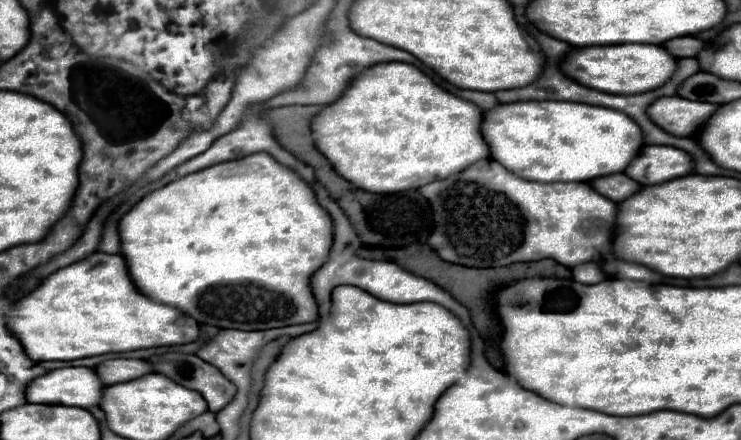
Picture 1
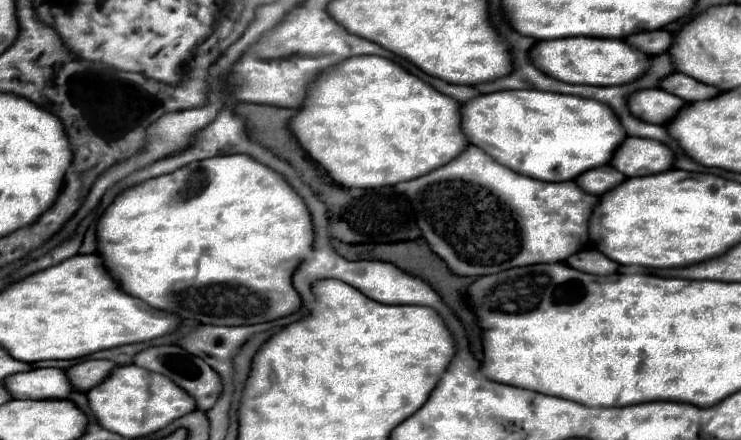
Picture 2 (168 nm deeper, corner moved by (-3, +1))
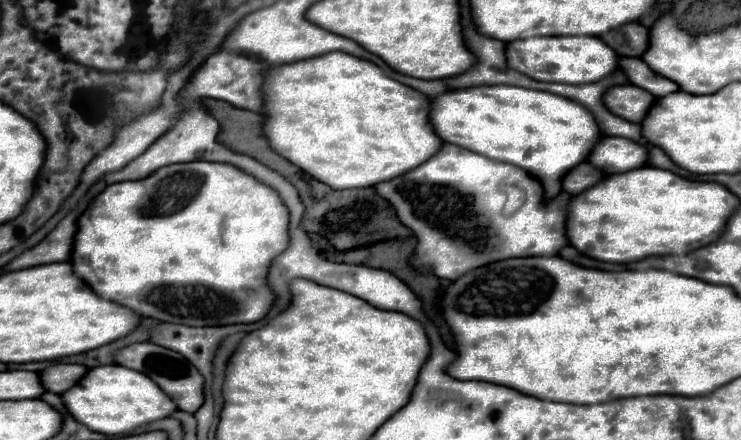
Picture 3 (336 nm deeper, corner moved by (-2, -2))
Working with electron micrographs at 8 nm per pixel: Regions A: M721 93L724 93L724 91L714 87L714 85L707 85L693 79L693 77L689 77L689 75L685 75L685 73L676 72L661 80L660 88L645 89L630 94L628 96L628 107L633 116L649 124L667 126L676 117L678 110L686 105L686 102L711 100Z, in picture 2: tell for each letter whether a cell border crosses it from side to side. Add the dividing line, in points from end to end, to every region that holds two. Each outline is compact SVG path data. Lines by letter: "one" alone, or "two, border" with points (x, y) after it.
A: two, border (659, 88), (679, 96), (685, 102)

